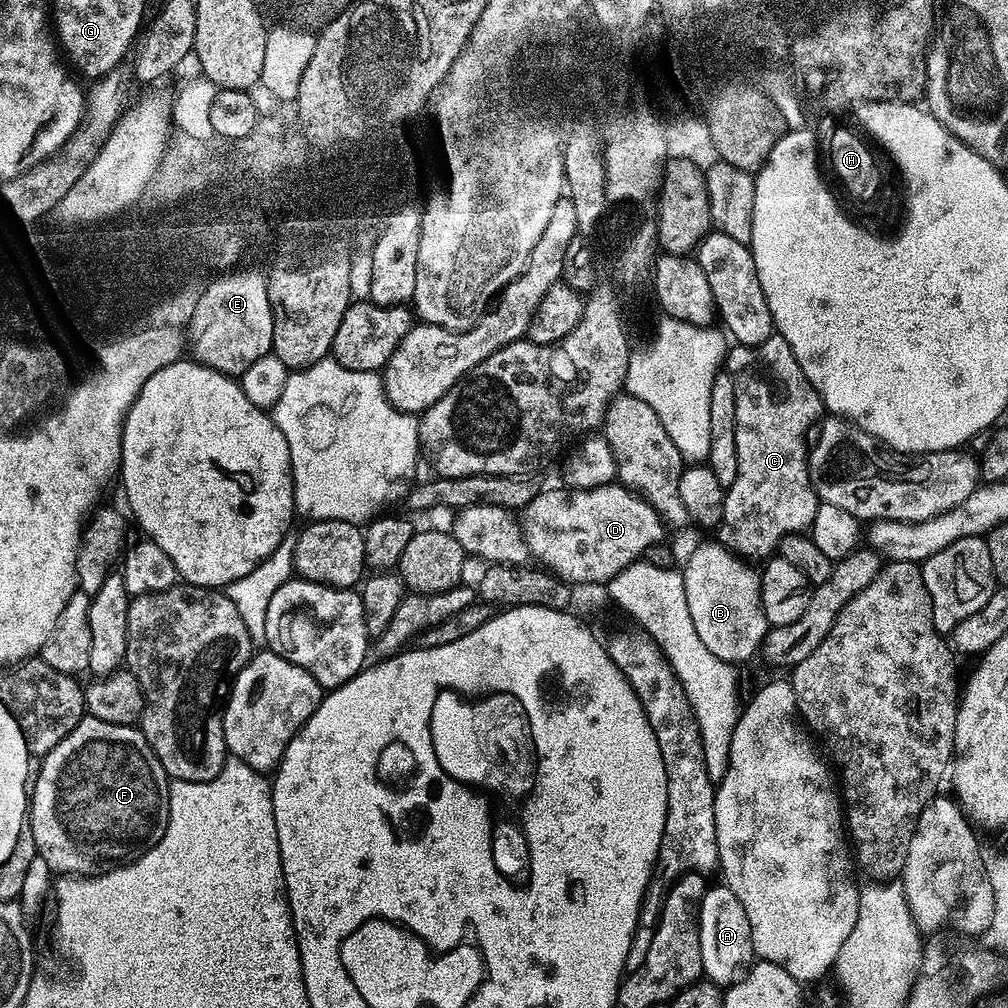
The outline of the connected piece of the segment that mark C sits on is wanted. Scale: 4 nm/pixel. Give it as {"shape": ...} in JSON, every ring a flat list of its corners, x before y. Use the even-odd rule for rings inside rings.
{"shape":[[773,334,766,338,766,342,753,348,733,347,726,357,726,368,736,377,734,414,738,478,734,478,734,482,724,494,724,519,718,525,718,540,737,558,743,558,748,562,764,562,779,549,787,536,807,533,816,517,818,501,808,474,808,439,814,425,821,419,825,406,820,400,818,390,814,390,806,374,802,374,802,366,798,366,794,350,790,350,786,338,778,334]]}

